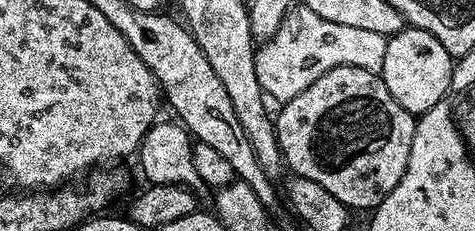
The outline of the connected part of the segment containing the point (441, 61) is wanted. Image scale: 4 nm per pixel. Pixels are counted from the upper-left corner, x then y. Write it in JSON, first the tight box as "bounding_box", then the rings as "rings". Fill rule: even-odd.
{"bounding_box":[380,26,455,114],"rings":[[[406,26],[387,39],[384,66],[380,75],[384,86],[388,86],[388,94],[396,98],[403,110],[411,114],[421,114],[432,110],[432,106],[436,106],[436,102],[444,98],[454,66],[455,61],[448,50],[444,50],[444,46],[440,46],[440,42],[436,42],[436,38],[428,34],[428,30]]]}

